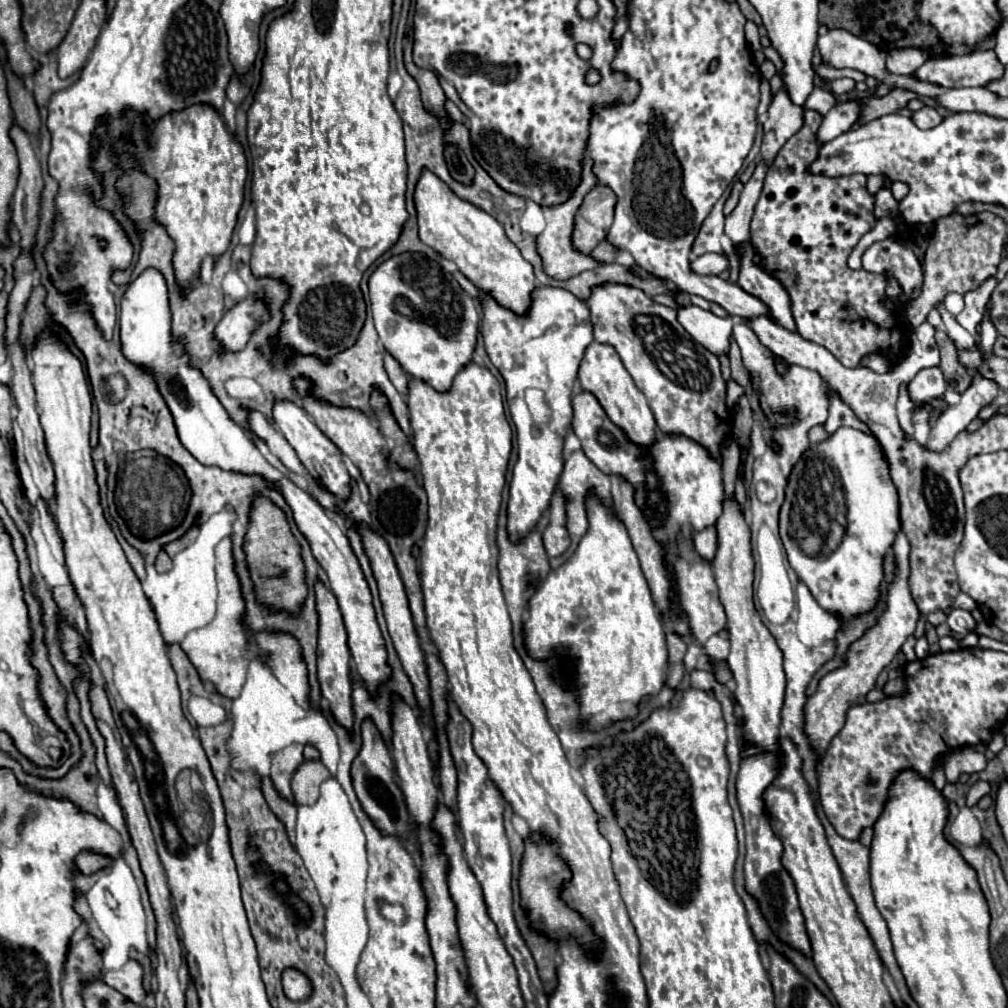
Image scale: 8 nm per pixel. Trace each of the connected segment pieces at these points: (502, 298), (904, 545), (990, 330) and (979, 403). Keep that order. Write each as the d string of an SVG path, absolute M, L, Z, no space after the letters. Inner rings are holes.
M422 171L416 185L416 211L420 239L436 249L444 259L458 265L484 295L514 315L526 315L532 307L532 291L538 287L532 265L520 255L518 247L506 239L502 225L488 213L478 211L472 203L458 199L434 173Z
M900 529L894 543L892 543L892 553L894 553L894 579L888 585L888 595L886 595L886 609L880 615L876 627L870 627L864 631L864 635L854 641L848 651L844 653L844 665L830 671L828 675L824 675L818 683L818 689L812 697L808 697L806 705L804 705L804 733L808 737L810 747L814 749L816 757L820 759L832 737L842 729L844 725L844 717L846 711L852 705L858 705L866 699L866 693L876 689L876 679L880 675L880 671L890 665L890 661L896 657L896 653L900 651L900 647L904 645L904 641L914 633L916 629L916 617L918 617L918 607L910 595L910 585L908 585L908 577L910 577L910 543L906 539L906 533Z
M986 309L982 323L980 323L980 341L982 341L982 349L986 351L986 355L992 355L992 345L994 345L996 337L998 337L998 331L990 319L990 311Z
M974 375L970 389L962 393L960 403L952 409L946 409L932 425L924 449L932 453L942 453L956 439L956 435L964 431L972 419L976 419L978 411L994 401L998 393L1000 387L996 383L990 383L988 379L978 379L978 375Z

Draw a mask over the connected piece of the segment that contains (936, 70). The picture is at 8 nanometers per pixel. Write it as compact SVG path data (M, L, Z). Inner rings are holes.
M994 51L946 55L942 59L928 59L912 77L944 87L978 87L1002 77L1002 65Z

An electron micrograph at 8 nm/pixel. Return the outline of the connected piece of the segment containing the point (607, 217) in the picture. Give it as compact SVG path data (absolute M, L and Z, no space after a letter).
M594 187L582 201L572 231L572 245L576 251L590 255L590 251L606 237L614 215L614 193L608 187Z

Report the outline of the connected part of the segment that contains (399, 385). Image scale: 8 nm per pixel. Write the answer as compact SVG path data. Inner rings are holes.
M384 353L384 363L386 363L386 371L388 371L388 377L390 377L392 385L406 399L408 397L408 377L406 377L406 373L400 369L398 361L392 355L388 355L388 353Z

